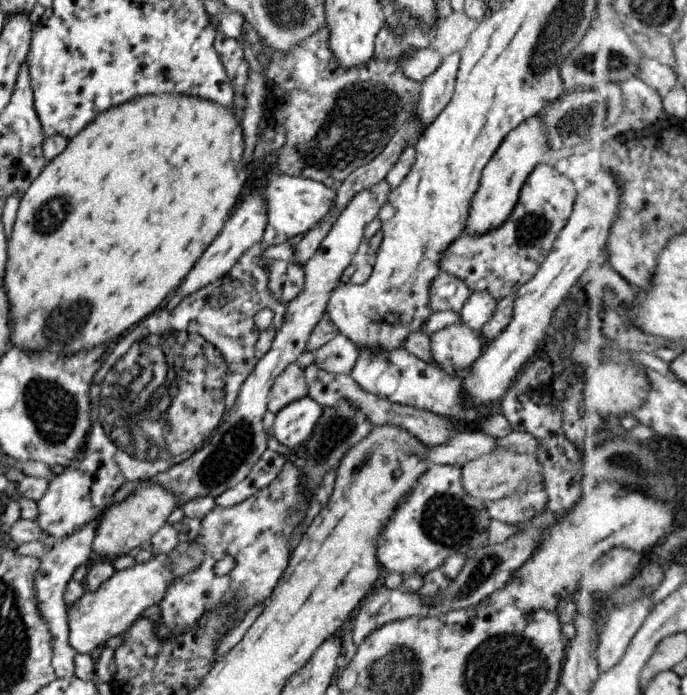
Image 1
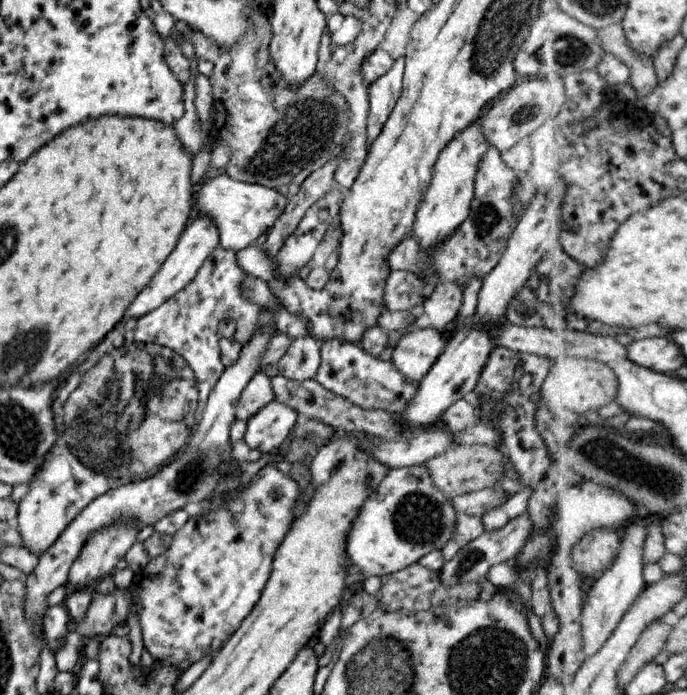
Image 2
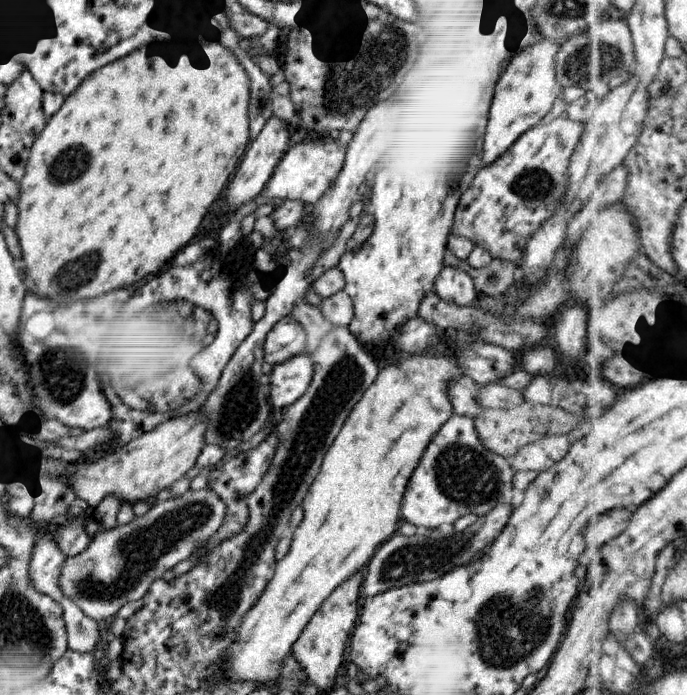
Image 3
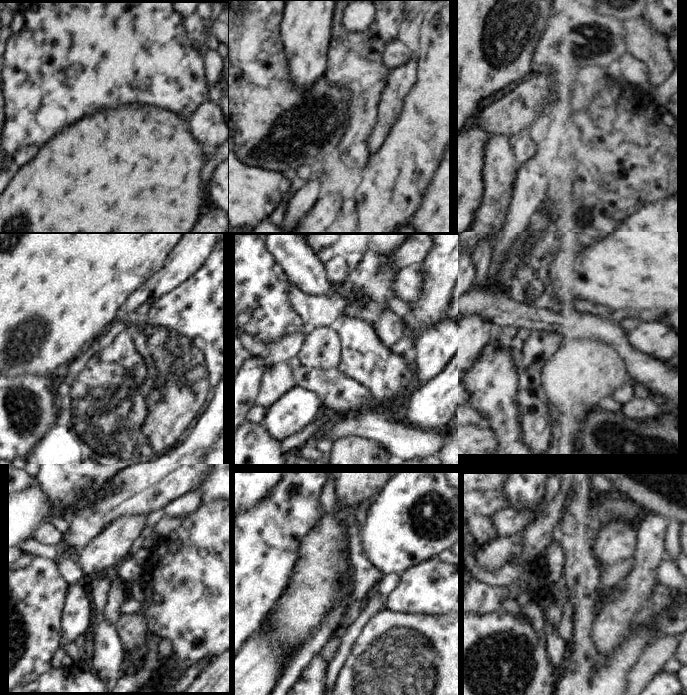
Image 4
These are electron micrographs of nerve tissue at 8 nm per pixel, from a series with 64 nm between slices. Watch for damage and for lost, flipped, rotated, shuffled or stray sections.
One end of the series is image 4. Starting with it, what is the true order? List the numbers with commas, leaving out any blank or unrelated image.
4, 2, 1, 3

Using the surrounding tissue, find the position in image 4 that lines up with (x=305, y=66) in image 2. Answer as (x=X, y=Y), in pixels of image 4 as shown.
(x=321, y=51)

